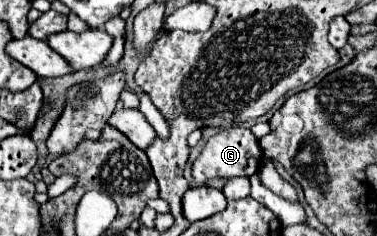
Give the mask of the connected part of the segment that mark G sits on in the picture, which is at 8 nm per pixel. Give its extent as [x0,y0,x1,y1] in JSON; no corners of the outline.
[193,127,261,183]

